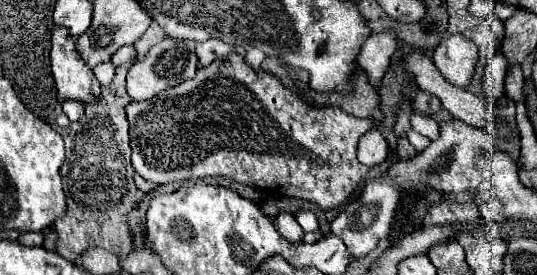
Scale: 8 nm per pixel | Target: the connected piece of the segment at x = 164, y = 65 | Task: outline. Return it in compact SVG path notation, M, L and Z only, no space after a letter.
M165 37L157 45L153 45L145 57L137 59L127 73L127 93L131 95L131 101L145 101L153 95L159 95L161 91L175 87L187 79L191 79L197 71L197 55L187 47L187 43Z

